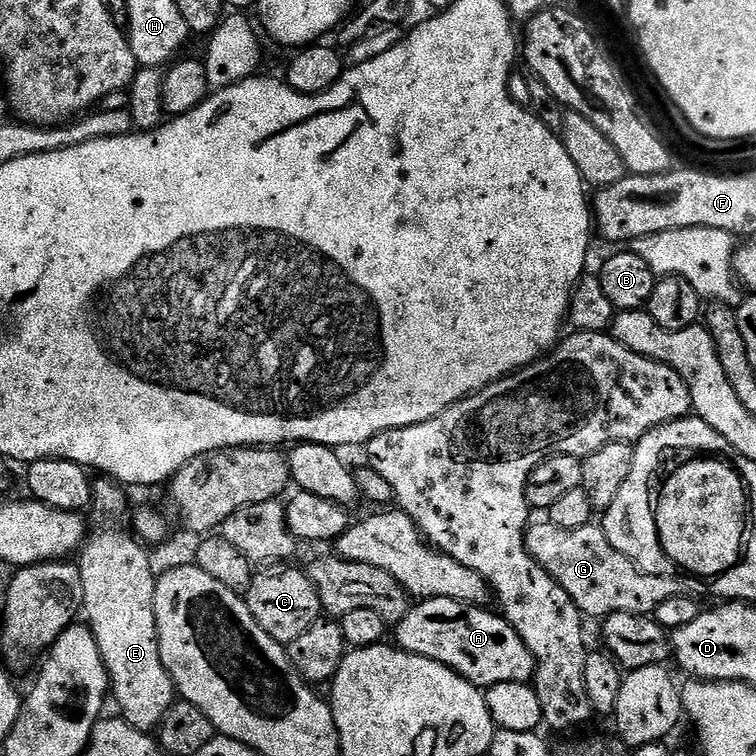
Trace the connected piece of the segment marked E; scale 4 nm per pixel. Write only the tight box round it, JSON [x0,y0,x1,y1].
[78,524,178,733]

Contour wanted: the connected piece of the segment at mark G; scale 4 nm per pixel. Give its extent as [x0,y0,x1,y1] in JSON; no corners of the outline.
[524,522,686,618]

